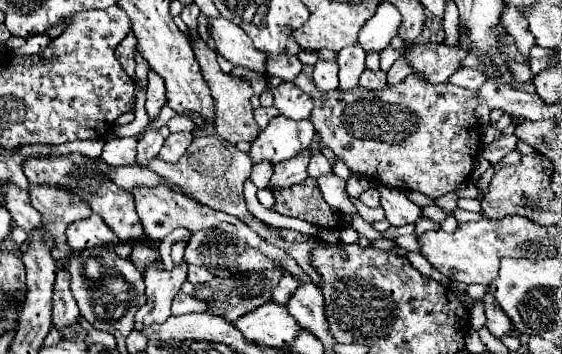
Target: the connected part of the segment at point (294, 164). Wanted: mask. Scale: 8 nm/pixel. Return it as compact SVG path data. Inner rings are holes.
M302 151L295 155L290 161L282 161L280 165L274 165L274 175L268 183L270 191L276 189L288 189L290 185L299 184L308 177L308 155L310 151Z

